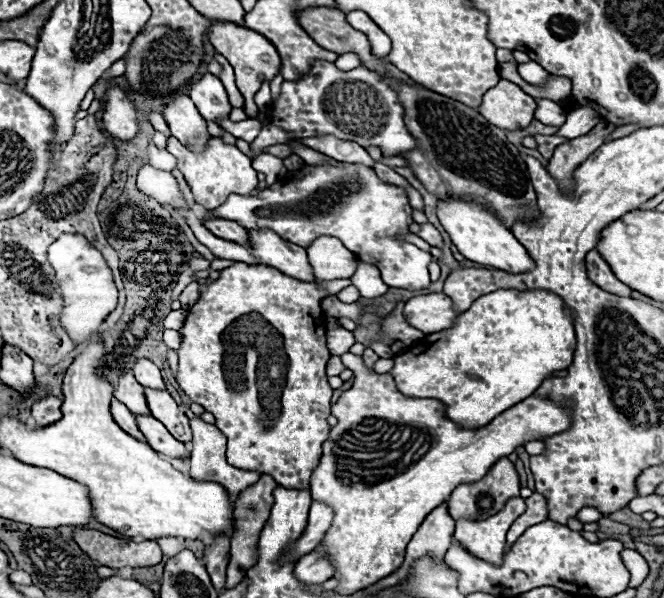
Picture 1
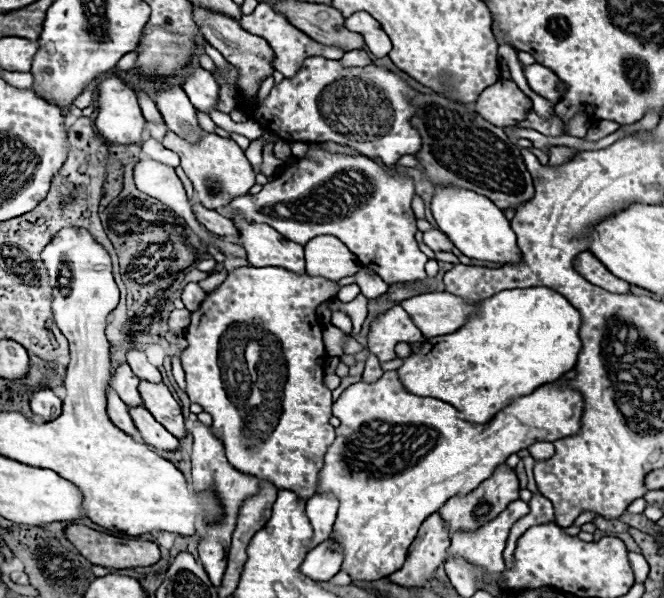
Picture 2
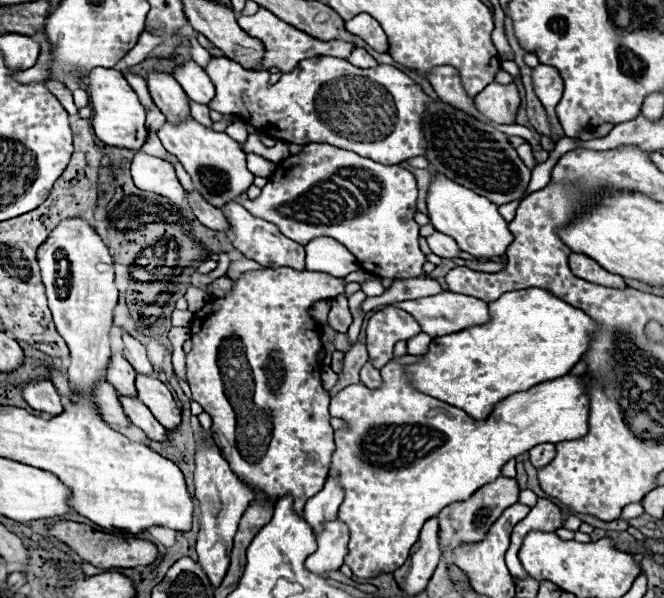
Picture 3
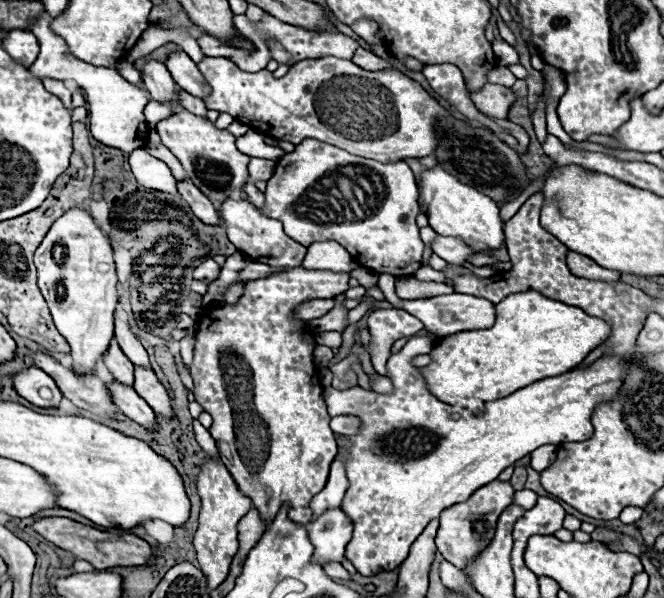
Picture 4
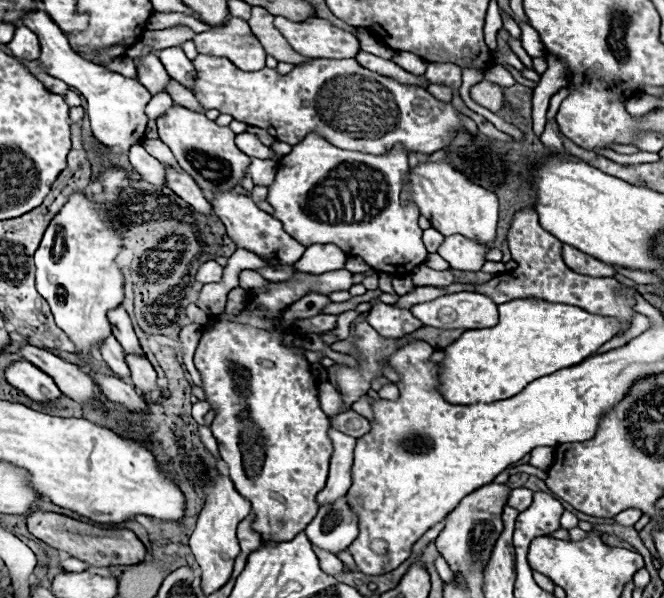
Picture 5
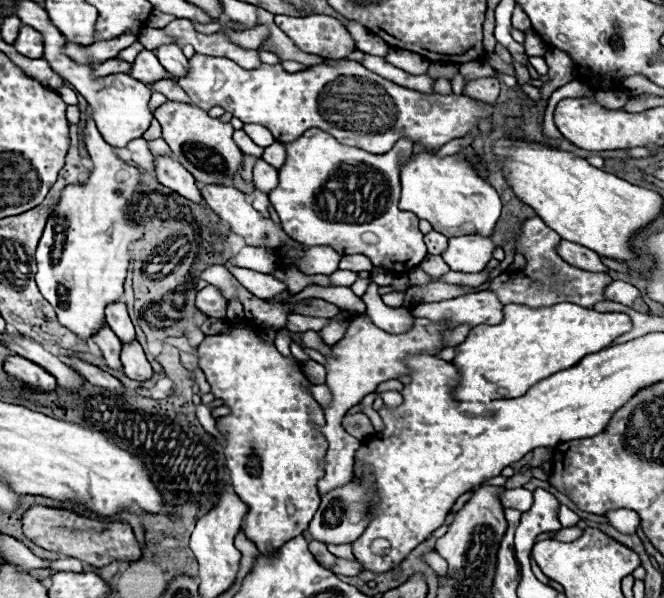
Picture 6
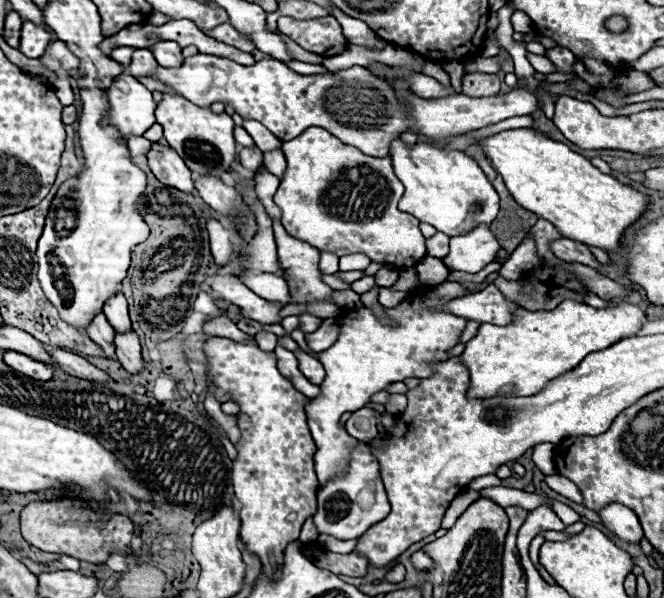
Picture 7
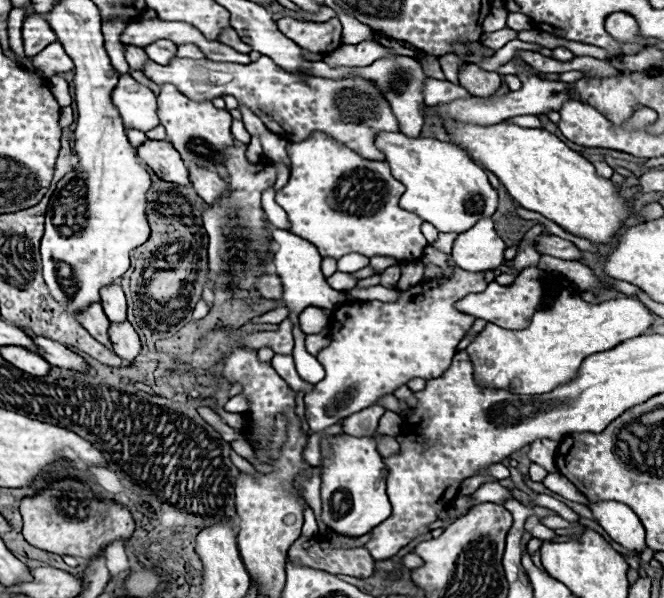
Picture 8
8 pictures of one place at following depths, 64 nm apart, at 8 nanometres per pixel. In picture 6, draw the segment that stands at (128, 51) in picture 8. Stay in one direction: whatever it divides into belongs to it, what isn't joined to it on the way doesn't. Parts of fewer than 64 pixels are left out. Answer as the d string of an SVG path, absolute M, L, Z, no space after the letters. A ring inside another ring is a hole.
M142 50L136 56L136 60L132 62L130 76L142 80L144 84L150 84L150 82L162 80L166 76L166 70L160 66L160 62L152 50Z

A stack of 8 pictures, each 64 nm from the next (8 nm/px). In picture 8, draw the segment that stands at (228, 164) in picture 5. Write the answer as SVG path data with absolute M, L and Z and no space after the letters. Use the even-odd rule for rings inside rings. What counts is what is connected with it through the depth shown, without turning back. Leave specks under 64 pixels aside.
M162 84L158 94L160 124L166 128L166 140L180 152L184 162L194 162L208 168L210 164L222 164L224 158L214 158L222 148L232 146L234 138L230 132L232 116L226 110L218 110L212 102L194 102L186 98L176 86Z

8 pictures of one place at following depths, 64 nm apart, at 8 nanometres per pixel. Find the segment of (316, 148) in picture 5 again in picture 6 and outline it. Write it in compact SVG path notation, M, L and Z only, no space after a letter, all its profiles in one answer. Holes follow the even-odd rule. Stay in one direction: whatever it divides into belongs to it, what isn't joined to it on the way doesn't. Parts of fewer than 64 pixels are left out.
M318 128L306 130L300 138L284 144L286 162L278 170L280 184L270 194L270 204L280 216L282 230L296 242L306 246L332 246L338 254L364 254L374 266L386 268L394 274L412 272L426 256L422 242L424 234L418 230L418 216L412 212L398 210L400 200L400 158L412 154L414 142L400 138L390 152L384 156L372 156L360 148L350 148L336 142L330 134Z

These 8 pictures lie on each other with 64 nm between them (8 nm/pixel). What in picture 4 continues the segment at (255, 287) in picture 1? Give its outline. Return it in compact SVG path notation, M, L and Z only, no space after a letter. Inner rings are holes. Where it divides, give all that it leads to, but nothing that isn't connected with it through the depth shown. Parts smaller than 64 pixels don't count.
M290 268L270 278L248 280L238 304L224 304L218 310L206 310L198 318L190 372L194 380L194 398L212 414L214 424L210 426L210 434L218 444L220 458L228 466L238 488L252 498L254 508L260 510L266 528L278 514L280 506L288 506L288 518L300 522L300 526L306 526L312 520L310 500L324 488L330 464L338 452L334 432L328 426L330 416L322 398L322 386L312 362L316 342L304 328L304 322L292 318L292 312L300 302L310 298L334 298L346 292L350 288L348 280L350 274L324 274L318 270Z

